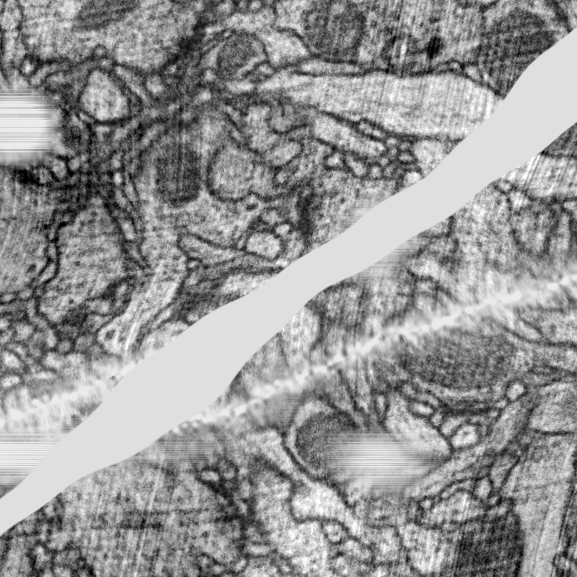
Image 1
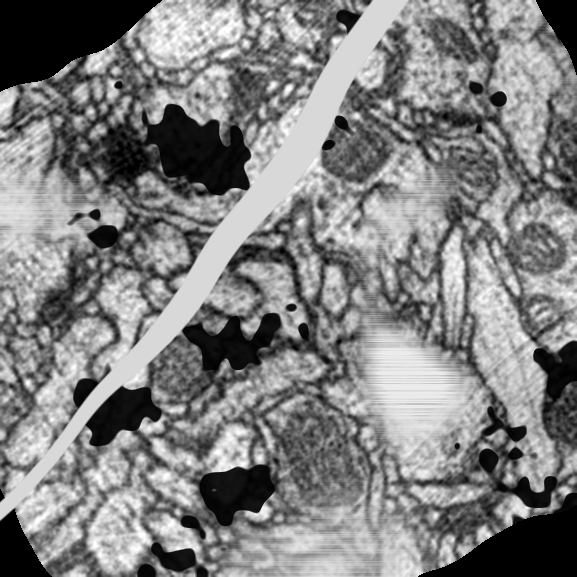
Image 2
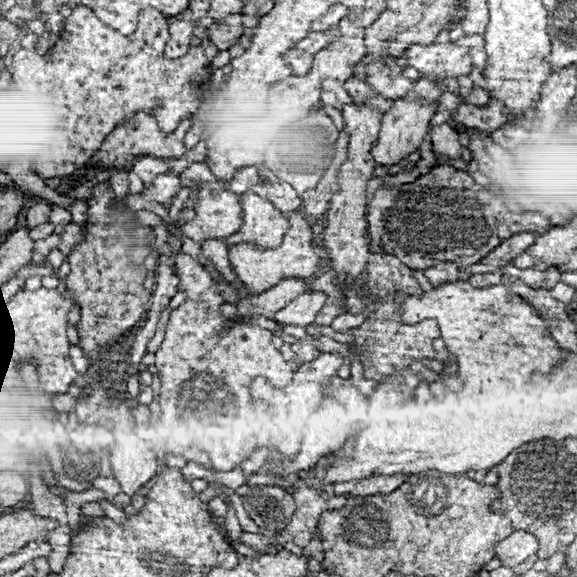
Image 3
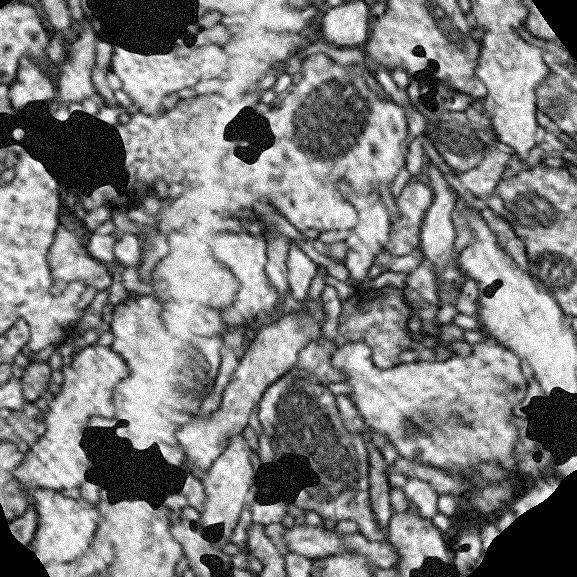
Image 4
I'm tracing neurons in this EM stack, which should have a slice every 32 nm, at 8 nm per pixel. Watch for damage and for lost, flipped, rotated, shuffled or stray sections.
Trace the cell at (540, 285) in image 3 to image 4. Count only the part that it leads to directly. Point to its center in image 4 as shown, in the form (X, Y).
(425, 498)

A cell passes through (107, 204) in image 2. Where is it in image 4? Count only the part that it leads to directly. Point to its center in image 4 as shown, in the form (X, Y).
(128, 251)

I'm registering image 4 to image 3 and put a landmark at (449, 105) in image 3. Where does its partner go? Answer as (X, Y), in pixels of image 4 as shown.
(242, 535)

